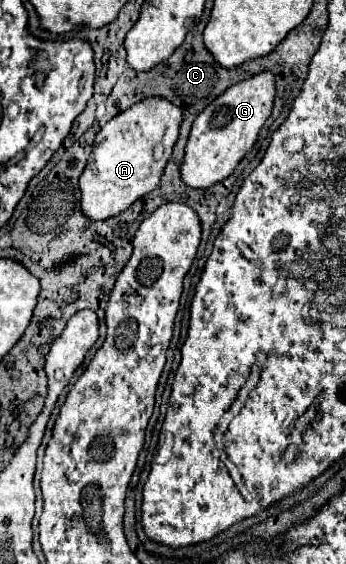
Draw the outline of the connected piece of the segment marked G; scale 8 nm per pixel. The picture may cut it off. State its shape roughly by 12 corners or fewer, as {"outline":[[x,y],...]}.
{"outline":[[261,72],[215,98],[191,126],[189,188],[225,180],[271,116]]}

